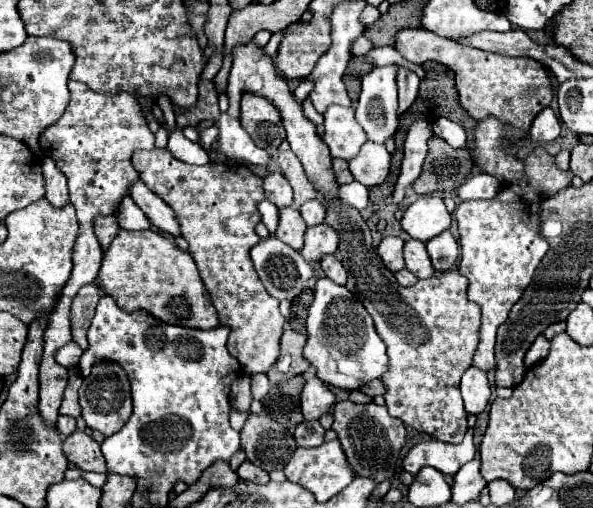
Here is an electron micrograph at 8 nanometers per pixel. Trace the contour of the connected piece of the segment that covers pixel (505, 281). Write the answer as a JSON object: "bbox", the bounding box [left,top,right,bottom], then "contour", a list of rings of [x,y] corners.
{"bbox":[456,147,572,371],"contour":[[[536,147],[524,159],[524,171],[518,181],[504,183],[494,199],[464,201],[456,209],[462,251],[458,273],[470,283],[468,299],[482,309],[480,343],[474,355],[474,365],[482,371],[494,369],[496,331],[508,319],[512,305],[522,297],[536,267],[550,249],[548,241],[540,235],[540,205],[570,185],[572,173],[562,171],[544,147]]]}

